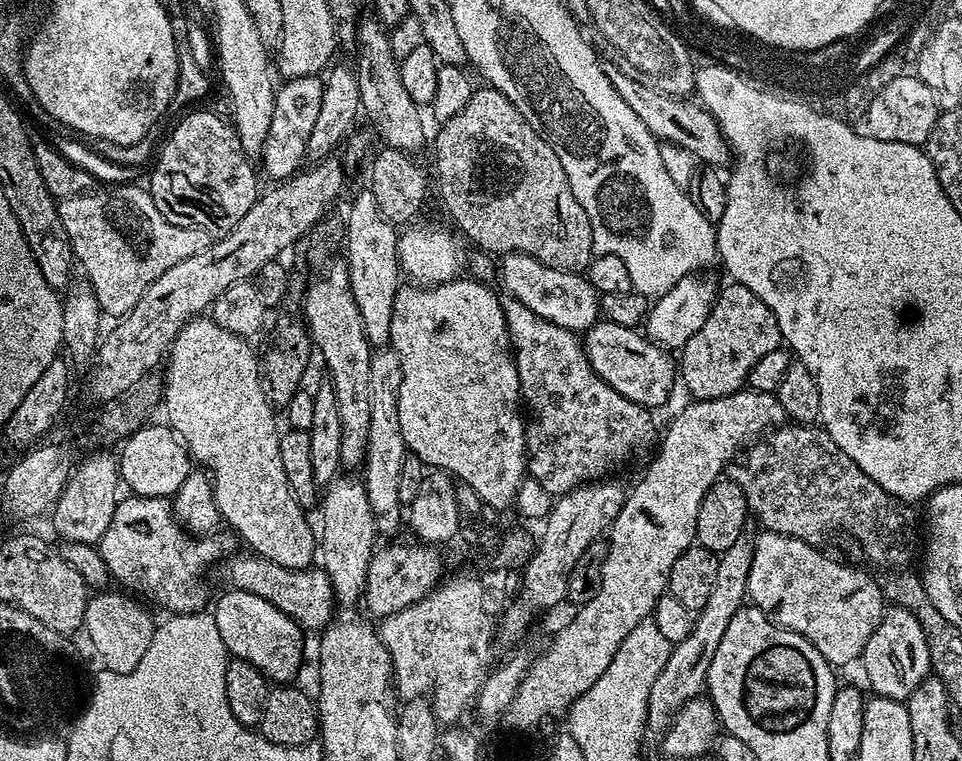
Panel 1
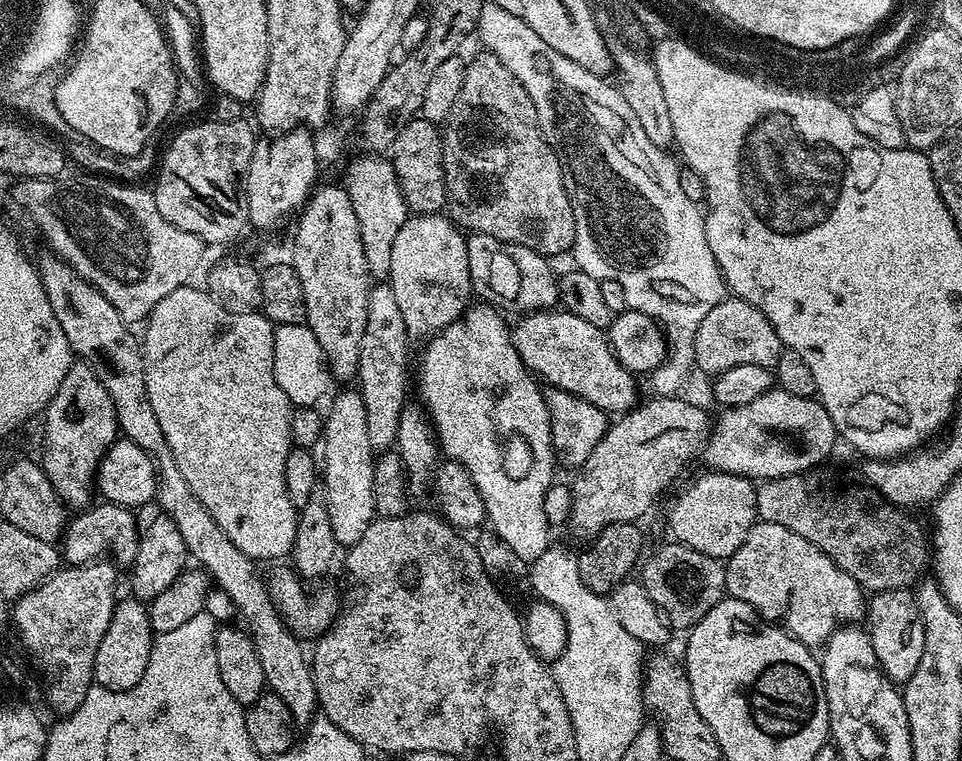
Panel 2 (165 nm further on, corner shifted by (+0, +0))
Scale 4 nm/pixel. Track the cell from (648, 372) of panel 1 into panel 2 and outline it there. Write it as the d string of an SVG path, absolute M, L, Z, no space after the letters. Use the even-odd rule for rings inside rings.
M567 310L530 312L521 315L519 319L520 321L512 328L512 341L529 372L539 377L541 381L549 380L547 383L551 387L581 396L586 402L598 406L609 414L623 414L636 407L637 377L626 366L622 366L622 362L618 362L614 350L608 344L605 329L591 325L585 318L580 318Z

